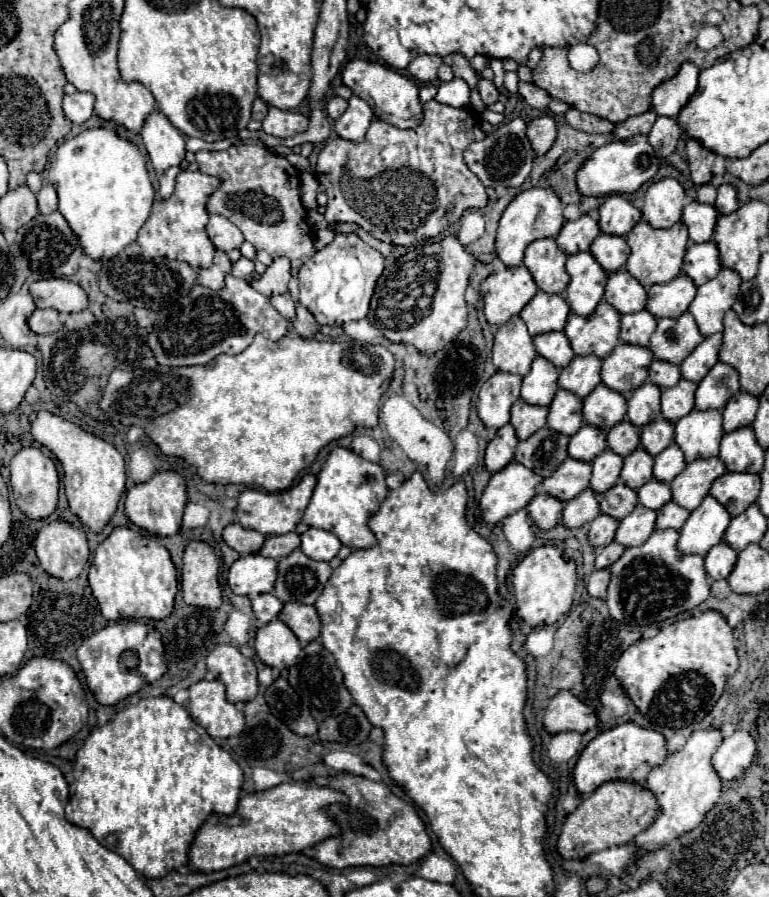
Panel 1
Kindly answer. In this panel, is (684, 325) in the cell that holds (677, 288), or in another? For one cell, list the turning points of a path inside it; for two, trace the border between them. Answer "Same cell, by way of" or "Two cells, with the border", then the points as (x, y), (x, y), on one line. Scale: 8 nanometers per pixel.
Two cells, with the border (657, 320), (663, 318), (676, 319), (676, 317), (680, 317), (680, 315), (683, 315), (684, 313), (688, 312)

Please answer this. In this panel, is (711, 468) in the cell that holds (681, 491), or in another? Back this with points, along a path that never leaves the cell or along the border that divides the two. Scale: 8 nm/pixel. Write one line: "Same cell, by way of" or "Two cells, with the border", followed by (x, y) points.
Same cell, by way of (694, 475)

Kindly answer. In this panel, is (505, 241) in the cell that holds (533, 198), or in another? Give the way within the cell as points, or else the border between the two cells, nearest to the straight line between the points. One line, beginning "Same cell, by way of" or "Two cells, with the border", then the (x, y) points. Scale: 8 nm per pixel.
Same cell, by way of (509, 230)

